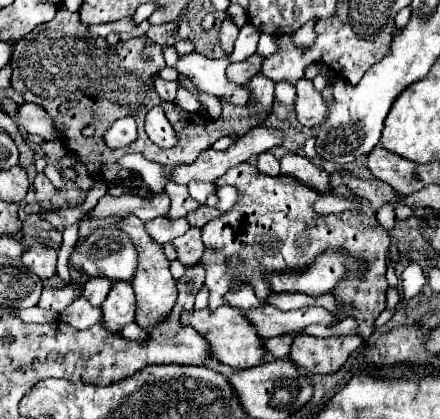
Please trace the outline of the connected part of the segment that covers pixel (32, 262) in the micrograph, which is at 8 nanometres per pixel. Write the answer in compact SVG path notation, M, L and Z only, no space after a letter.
M45 244L31 246L23 256L21 262L35 272L41 280L49 280L55 276L55 264L57 264L57 250Z

